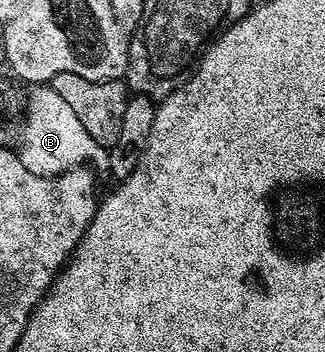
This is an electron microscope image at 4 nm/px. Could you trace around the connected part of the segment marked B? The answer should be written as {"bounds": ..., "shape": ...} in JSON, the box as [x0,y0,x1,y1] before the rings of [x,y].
{"bounds":[20,85,110,175],"shape":[[[38,85],[24,103],[24,126],[20,131],[22,164],[37,175],[63,175],[74,167],[89,165],[91,168],[109,168],[110,157],[107,148],[101,147],[92,137],[88,137],[88,129],[72,113],[72,108],[62,100],[60,95],[48,85]]]}

